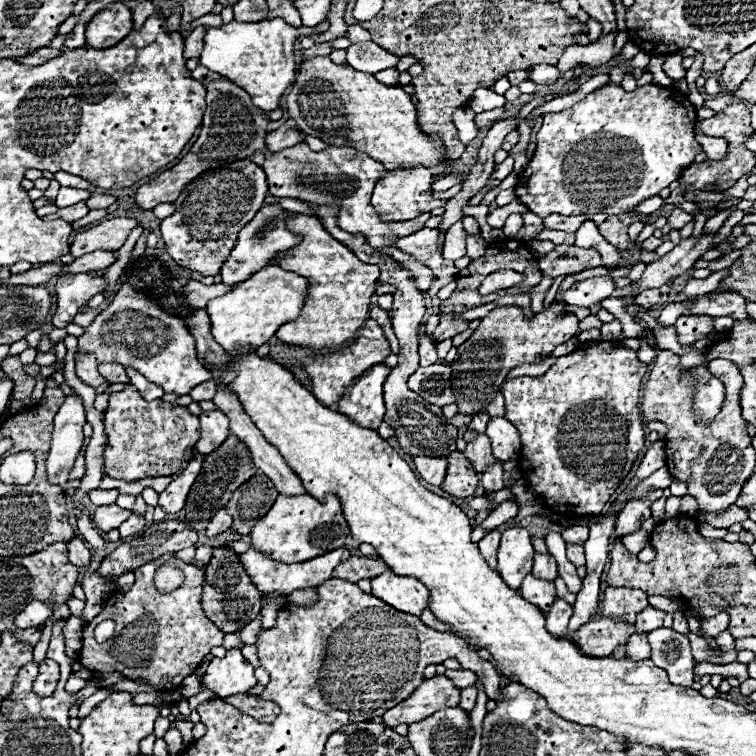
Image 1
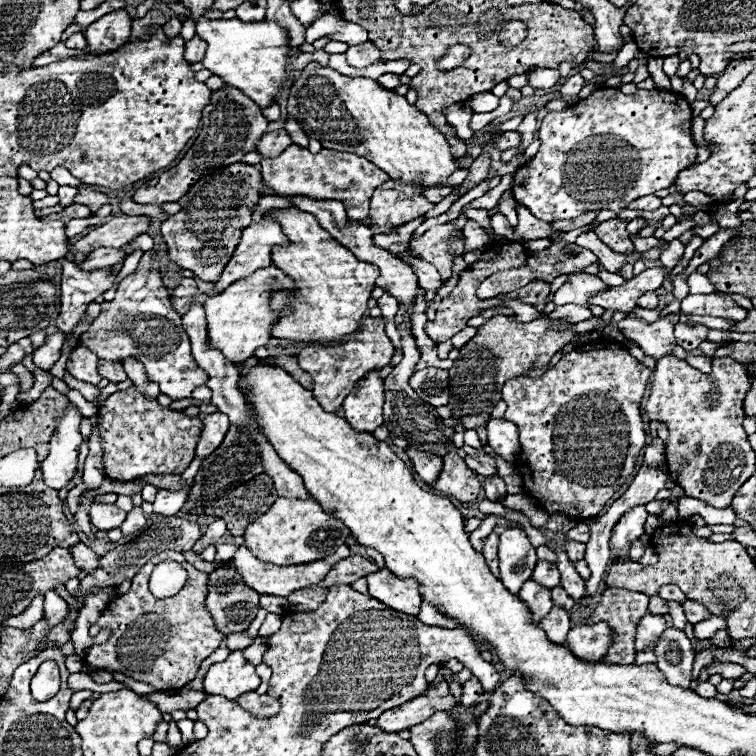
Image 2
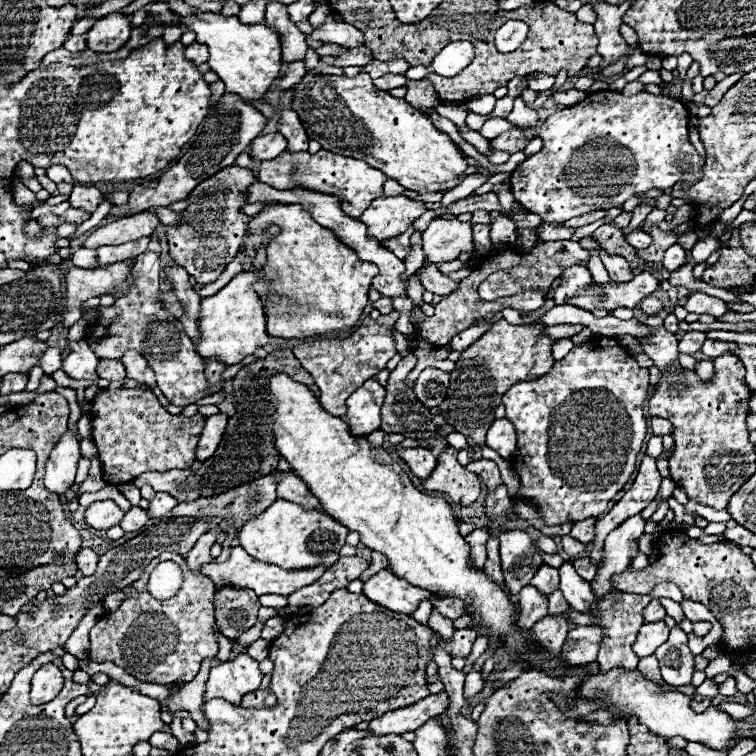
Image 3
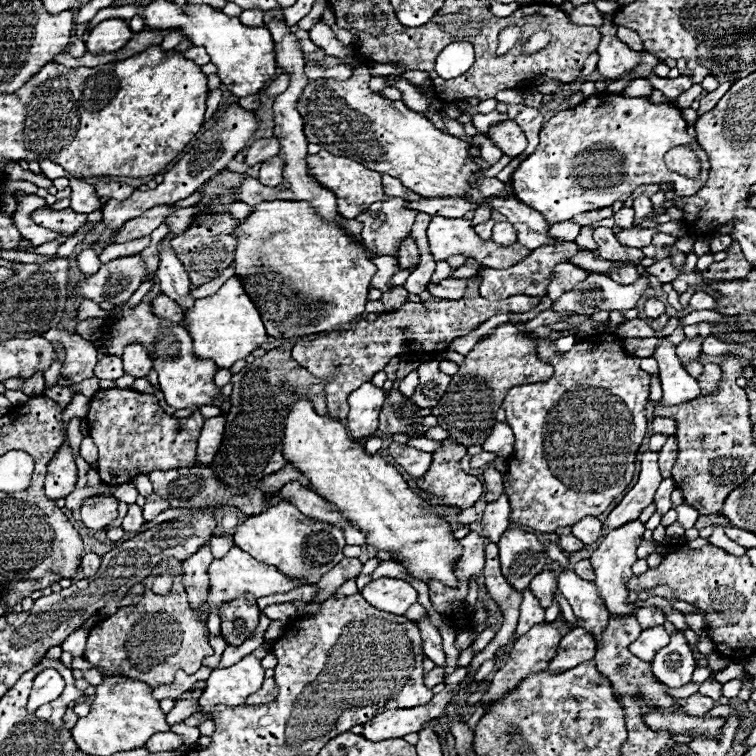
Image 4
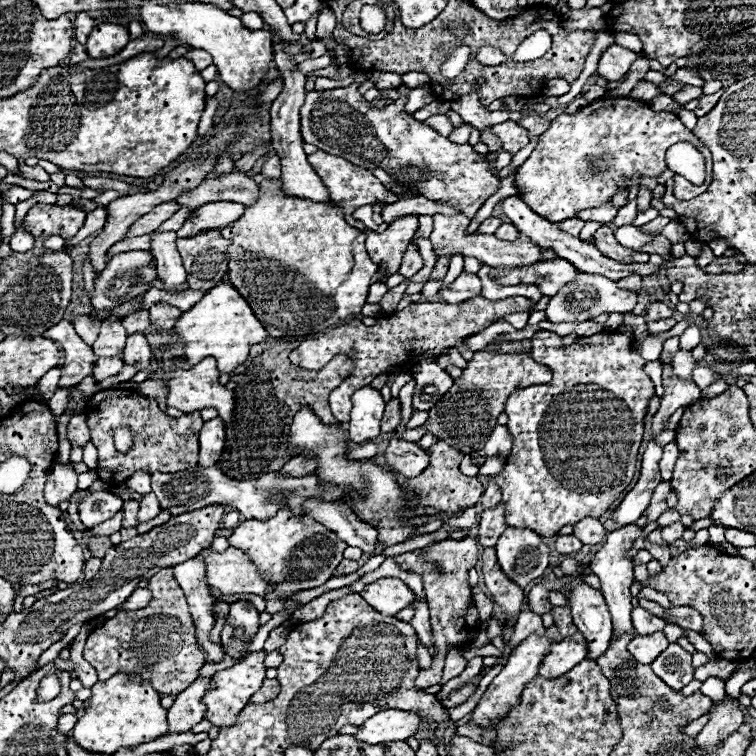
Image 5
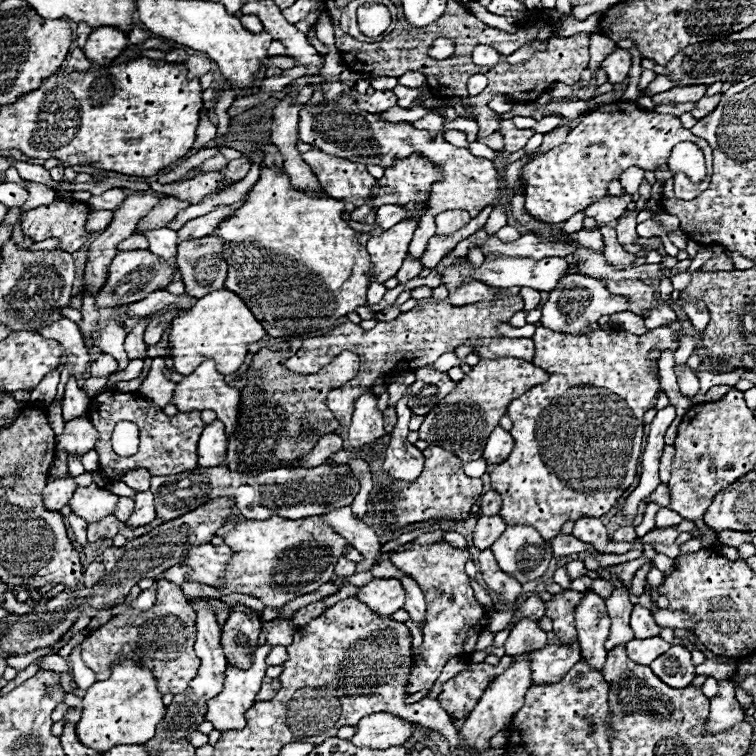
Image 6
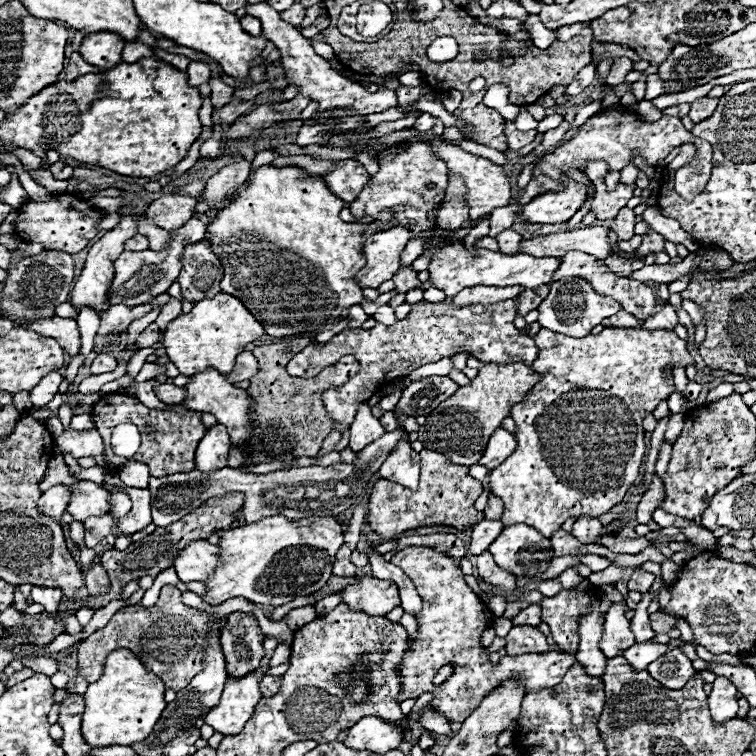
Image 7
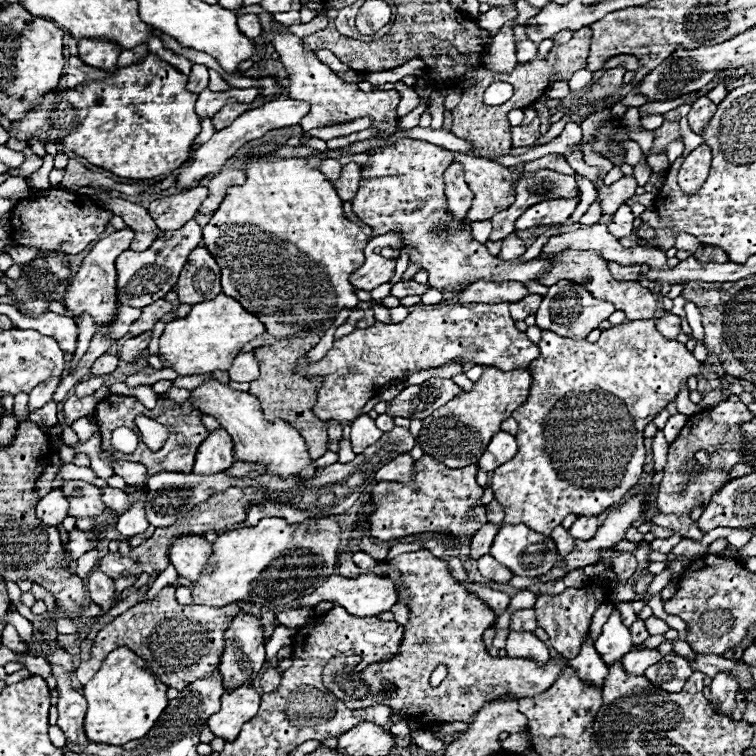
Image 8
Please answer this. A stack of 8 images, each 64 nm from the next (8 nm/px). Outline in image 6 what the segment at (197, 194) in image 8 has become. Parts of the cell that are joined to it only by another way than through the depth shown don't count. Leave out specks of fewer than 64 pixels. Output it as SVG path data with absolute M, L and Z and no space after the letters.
M174 196L162 198L162 200L138 222L136 234L142 234L142 230L164 228L164 226L168 226L168 224L178 216L178 212L186 210L188 206L190 206L188 200L178 200L178 198L174 198Z

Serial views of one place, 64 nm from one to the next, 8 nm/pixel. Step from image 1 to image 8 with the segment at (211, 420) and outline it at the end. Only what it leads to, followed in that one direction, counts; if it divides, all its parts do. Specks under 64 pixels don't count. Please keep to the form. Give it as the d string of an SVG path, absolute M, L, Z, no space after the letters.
M218 428L200 444L196 454L196 464L192 472L224 472L224 468L234 464L234 444L226 430Z

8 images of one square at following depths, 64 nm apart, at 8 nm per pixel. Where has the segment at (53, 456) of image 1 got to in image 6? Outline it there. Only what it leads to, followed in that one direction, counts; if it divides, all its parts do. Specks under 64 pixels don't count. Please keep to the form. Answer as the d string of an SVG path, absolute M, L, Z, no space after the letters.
M60 478L60 480L48 482L42 494L44 508L60 512L68 504L68 500L72 500L74 490L76 490L76 482L72 478Z

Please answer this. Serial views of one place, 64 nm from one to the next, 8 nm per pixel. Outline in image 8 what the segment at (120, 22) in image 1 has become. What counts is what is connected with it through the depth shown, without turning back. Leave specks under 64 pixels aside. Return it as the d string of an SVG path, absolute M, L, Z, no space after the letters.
M78 40L78 56L84 64L100 68L100 70L114 70L118 60L120 48L112 42L104 40Z

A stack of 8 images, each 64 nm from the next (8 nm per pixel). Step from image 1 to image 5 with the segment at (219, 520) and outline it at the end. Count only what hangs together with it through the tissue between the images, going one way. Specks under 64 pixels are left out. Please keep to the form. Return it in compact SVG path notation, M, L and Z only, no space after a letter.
M196 558L174 566L174 578L182 586L182 590L186 592L186 598L190 604L200 650L206 652L204 662L206 664L220 664L224 660L224 650L220 644L214 644L210 640L210 630L214 628L212 596L208 594L208 584L202 580L202 576L204 576L204 564Z

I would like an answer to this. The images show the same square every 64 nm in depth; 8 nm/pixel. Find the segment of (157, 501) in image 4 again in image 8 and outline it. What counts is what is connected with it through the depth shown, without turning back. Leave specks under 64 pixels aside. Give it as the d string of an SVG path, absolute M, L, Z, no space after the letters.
M134 504L128 512L124 512L118 518L118 524L116 524L116 528L120 530L120 534L124 538L132 538L136 534L142 534L148 526L150 524L146 520L146 512L144 512L144 506L142 504Z

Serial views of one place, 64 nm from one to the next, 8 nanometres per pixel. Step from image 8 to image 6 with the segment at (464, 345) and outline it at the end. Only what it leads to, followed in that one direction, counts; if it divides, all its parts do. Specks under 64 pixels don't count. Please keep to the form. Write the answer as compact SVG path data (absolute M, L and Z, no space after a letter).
M510 296L496 302L476 302L466 306L450 306L444 302L432 302L432 300L420 300L416 308L408 310L406 314L400 314L392 322L378 322L372 330L362 330L358 324L346 322L340 328L334 328L330 336L326 338L308 338L304 340L302 348L286 362L286 368L290 372L299 374L313 374L320 372L324 364L330 364L340 352L350 350L360 356L360 372L354 376L354 380L346 382L344 386L336 388L328 394L326 404L334 418L348 426L352 420L356 396L362 396L364 392L370 392L374 382L378 378L394 376L398 372L414 372L414 368L422 368L426 364L432 364L446 352L454 352L458 346L472 344L476 348L476 354L480 358L498 360L500 356L516 356L520 360L534 358L534 342L530 338L526 340L506 340L502 334L498 334L498 326L504 322L510 322L510 318L522 310L522 298Z

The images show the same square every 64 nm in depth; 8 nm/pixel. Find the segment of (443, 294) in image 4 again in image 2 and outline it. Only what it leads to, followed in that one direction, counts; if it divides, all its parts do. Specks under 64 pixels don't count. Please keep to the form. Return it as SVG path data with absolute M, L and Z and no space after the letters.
M402 254L400 258L402 258L406 264L412 266L414 274L418 276L418 284L420 284L420 288L438 292L438 290L444 286L444 280L442 280L440 272L436 272L436 268L432 268L432 264L424 262L424 260L414 260L414 258L410 258L408 254Z

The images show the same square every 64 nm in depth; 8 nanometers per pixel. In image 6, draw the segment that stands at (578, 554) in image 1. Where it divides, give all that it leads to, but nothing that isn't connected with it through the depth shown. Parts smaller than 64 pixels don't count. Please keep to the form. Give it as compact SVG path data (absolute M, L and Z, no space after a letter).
M558 534L550 540L550 546L552 546L552 552L556 556L570 556L570 554L580 554L580 552L586 552L590 550L592 546L590 544L584 544L580 540L576 540L572 534Z

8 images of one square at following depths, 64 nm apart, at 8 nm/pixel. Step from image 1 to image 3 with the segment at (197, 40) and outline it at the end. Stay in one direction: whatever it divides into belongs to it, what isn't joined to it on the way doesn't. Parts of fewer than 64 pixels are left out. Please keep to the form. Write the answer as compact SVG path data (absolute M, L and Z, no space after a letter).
M190 44L188 48L186 48L186 58L188 60L192 60L194 64L204 64L206 60L208 60L208 50L202 46L202 44Z

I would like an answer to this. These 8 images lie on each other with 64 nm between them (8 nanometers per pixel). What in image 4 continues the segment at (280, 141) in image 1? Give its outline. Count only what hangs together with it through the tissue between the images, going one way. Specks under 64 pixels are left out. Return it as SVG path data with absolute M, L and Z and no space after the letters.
M264 138L264 140L258 140L254 142L246 156L244 156L244 164L246 166L254 166L256 162L266 162L270 160L272 156L278 156L278 150L280 150L280 144L276 138Z

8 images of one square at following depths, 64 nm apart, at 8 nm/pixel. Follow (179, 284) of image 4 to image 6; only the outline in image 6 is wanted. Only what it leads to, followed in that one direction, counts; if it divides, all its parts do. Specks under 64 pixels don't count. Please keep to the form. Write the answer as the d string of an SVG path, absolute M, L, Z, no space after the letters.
M158 228L158 230L148 230L144 232L150 242L150 252L162 256L164 260L176 256L176 232L170 228Z

